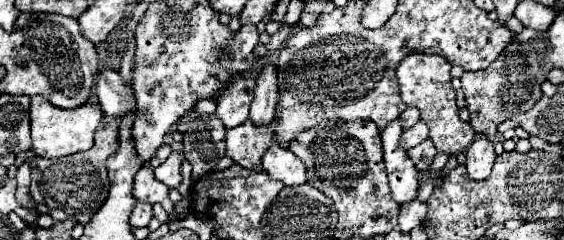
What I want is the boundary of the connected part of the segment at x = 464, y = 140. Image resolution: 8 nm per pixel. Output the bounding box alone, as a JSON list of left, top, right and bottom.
[397,54,475,154]

